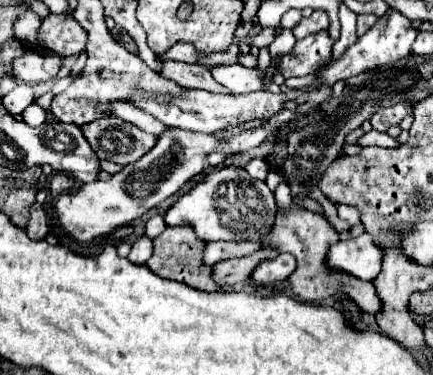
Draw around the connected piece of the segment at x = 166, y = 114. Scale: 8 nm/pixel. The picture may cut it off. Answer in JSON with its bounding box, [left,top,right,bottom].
[137,89,305,133]

